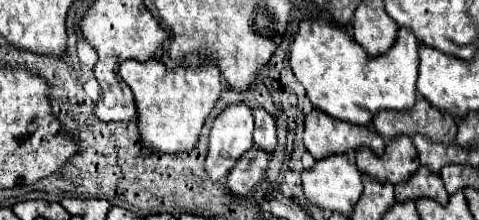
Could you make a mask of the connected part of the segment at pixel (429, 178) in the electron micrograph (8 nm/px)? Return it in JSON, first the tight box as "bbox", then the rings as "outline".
{"bbox":[395,166,449,204],"outline":[[[419,166],[419,170],[405,182],[395,186],[395,198],[399,202],[403,200],[417,200],[419,196],[429,196],[437,200],[439,204],[447,204],[449,194],[445,192],[445,184],[439,174],[431,174],[429,168]]]}

